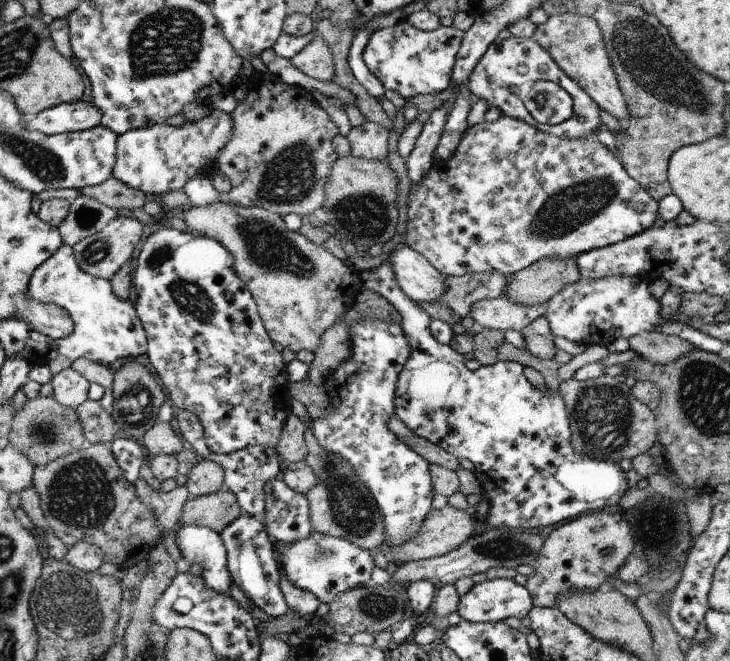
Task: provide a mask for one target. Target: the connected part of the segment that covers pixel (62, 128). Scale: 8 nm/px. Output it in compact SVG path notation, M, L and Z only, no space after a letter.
M79 100L62 103L58 106L26 117L26 128L47 135L86 131L101 124L103 112L92 102Z

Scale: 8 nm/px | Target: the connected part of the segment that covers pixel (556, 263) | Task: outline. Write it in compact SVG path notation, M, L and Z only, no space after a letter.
M544 258L510 276L505 294L517 305L542 306L566 285L574 284L581 278L575 258Z

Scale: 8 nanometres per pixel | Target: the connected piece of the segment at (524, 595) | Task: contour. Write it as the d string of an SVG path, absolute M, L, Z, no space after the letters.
M488 579L475 584L459 598L457 612L473 623L502 621L510 616L522 619L534 607L531 594L514 579Z

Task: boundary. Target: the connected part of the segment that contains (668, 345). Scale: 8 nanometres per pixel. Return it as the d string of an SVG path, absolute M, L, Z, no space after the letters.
M655 331L641 332L629 339L636 356L655 364L674 362L696 348L691 342L676 335L658 335Z

